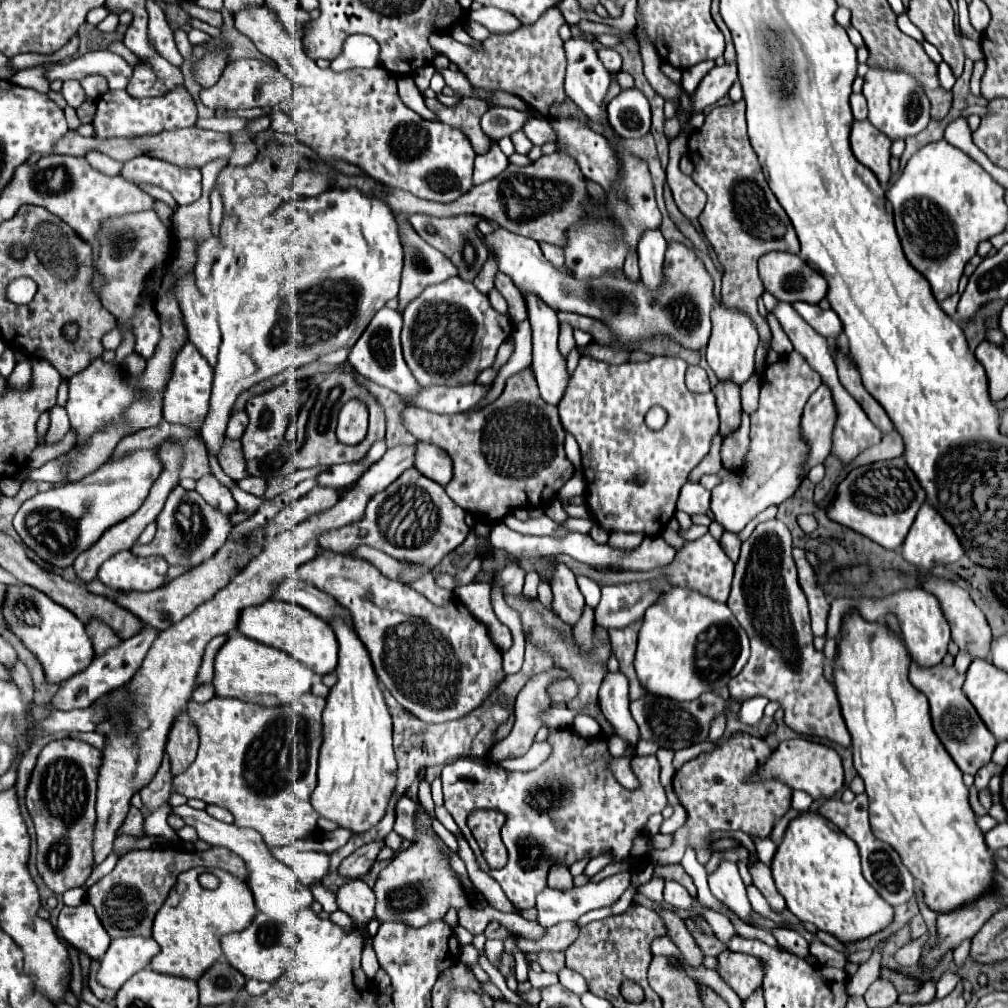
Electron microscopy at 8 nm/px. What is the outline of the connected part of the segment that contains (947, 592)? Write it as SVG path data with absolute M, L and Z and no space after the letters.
M928 577L926 583L924 583L926 591L930 591L932 595L938 597L940 605L942 605L942 611L950 623L950 629L952 629L952 641L964 649L964 651L970 651L970 657L972 659L986 659L988 653L990 653L990 643L992 643L992 633L990 633L990 625L986 623L986 617L982 615L982 611L974 605L974 601L970 601L970 595L960 589L958 585L950 583L950 581L944 581L944 579L936 579L936 577Z

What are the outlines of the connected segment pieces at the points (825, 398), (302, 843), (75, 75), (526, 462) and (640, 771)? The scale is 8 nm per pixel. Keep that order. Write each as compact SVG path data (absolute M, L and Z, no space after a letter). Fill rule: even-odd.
M822 383L818 391L810 395L802 415L802 435L806 441L810 441L812 447L806 463L808 469L822 463L828 457L832 449L832 433L836 419L838 415L836 415L836 403L832 391Z
M309 837L298 840L298 843L291 844L289 847L274 847L270 853L292 867L296 873L298 881L302 885L312 885L316 881L322 881L329 869L329 856L327 852L327 839Z
M92 51L72 59L70 63L58 63L48 71L48 79L84 79L86 75L106 77L110 89L124 89L134 73L134 67L112 51Z
M530 369L512 375L504 393L484 409L438 415L408 405L402 411L402 425L418 441L434 443L452 457L454 475L446 493L482 521L494 523L516 507L532 509L548 503L574 473L564 453L564 427L558 409L542 401Z
M574 729L550 731L552 733L548 741L552 743L552 755L536 769L508 771L494 761L476 759L456 759L442 769L444 807L450 811L467 841L470 841L470 847L476 853L482 869L488 869L488 865L484 863L484 855L478 855L482 849L468 827L468 817L476 809L476 801L486 801L480 807L498 809L506 815L502 841L508 849L508 863L502 869L490 867L490 875L502 885L506 897L518 909L534 907L534 899L538 891L546 887L546 875L558 859L572 865L584 857L586 851L592 851L592 857L596 857L606 849L614 853L616 861L626 859L632 849L632 839L642 833L646 819L668 805L664 787L660 783L660 765L656 755L632 757L632 769L642 785L636 791L628 791L612 777L606 767L608 749L602 735L596 739L584 739ZM545 790L551 790L554 803L540 803L548 801L546 797L530 803L531 795L533 800L537 793L543 794ZM526 841L534 841L542 853L528 853L530 849L524 845Z

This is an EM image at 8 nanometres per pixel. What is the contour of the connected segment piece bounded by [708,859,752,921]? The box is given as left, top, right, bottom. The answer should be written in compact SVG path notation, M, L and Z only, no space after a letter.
M722 859L720 865L716 867L716 871L708 875L708 885L716 899L720 899L724 905L728 905L732 911L736 911L744 921L748 921L752 907L746 897L746 887L738 873L736 863Z

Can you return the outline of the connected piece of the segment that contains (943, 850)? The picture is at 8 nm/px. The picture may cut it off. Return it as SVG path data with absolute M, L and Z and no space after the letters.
M850 611L844 615L842 619L842 629L840 629L840 635L838 635L838 653L836 653L836 659L832 663L832 669L834 669L834 679L832 679L832 685L836 689L836 695L838 695L838 701L840 701L840 709L842 709L842 717L846 721L846 727L852 735L852 753L854 753L854 767L858 771L858 775L864 779L864 785L866 785L866 795L870 799L870 825L872 825L872 833L890 843L902 857L902 863L906 863L906 867L910 869L910 873L922 881L924 885L924 899L928 903L930 909L936 909L936 911L952 911L964 903L968 903L970 899L976 899L982 895L982 891L986 893L990 887L992 887L992 875L996 871L994 867L994 861L992 861L992 853L990 849L986 847L984 843L984 835L982 831L978 829L976 825L976 815L974 811L970 809L970 803L968 803L968 787L962 783L962 771L958 771L958 767L954 767L954 759L950 759L950 755L946 755L946 749L940 745L940 739L934 735L934 729L932 729L932 719L930 719L930 709L928 709L928 699L918 693L914 689L914 685L908 681L908 669L910 669L910 653L906 649L906 645L902 643L900 635L896 635L894 631L888 629L886 623L882 621L866 621L862 619L862 615L858 611Z

